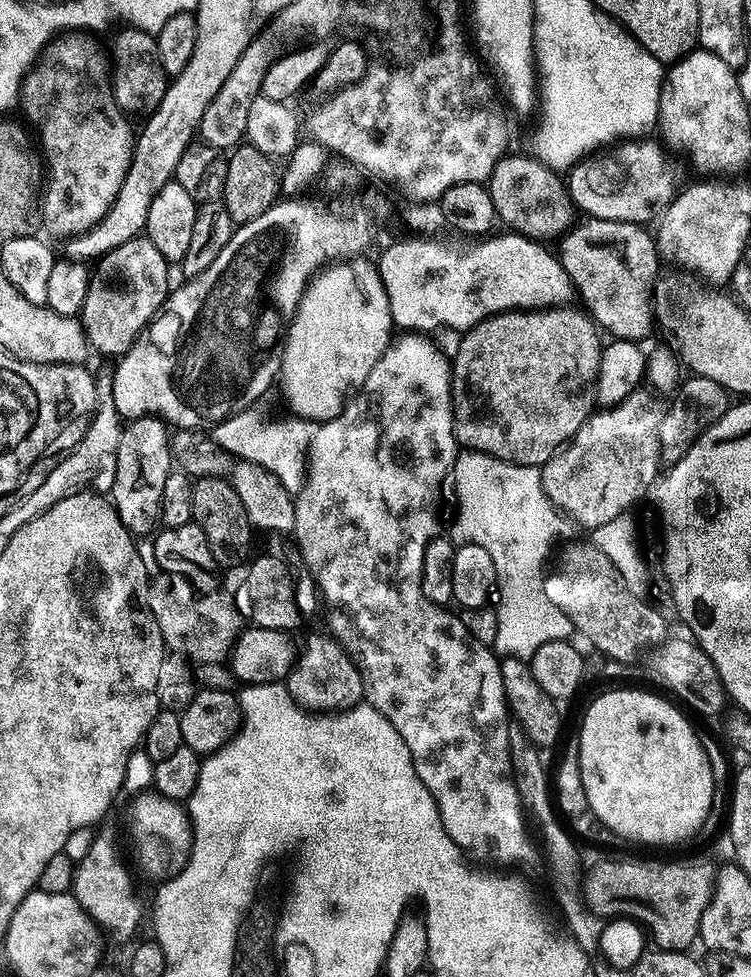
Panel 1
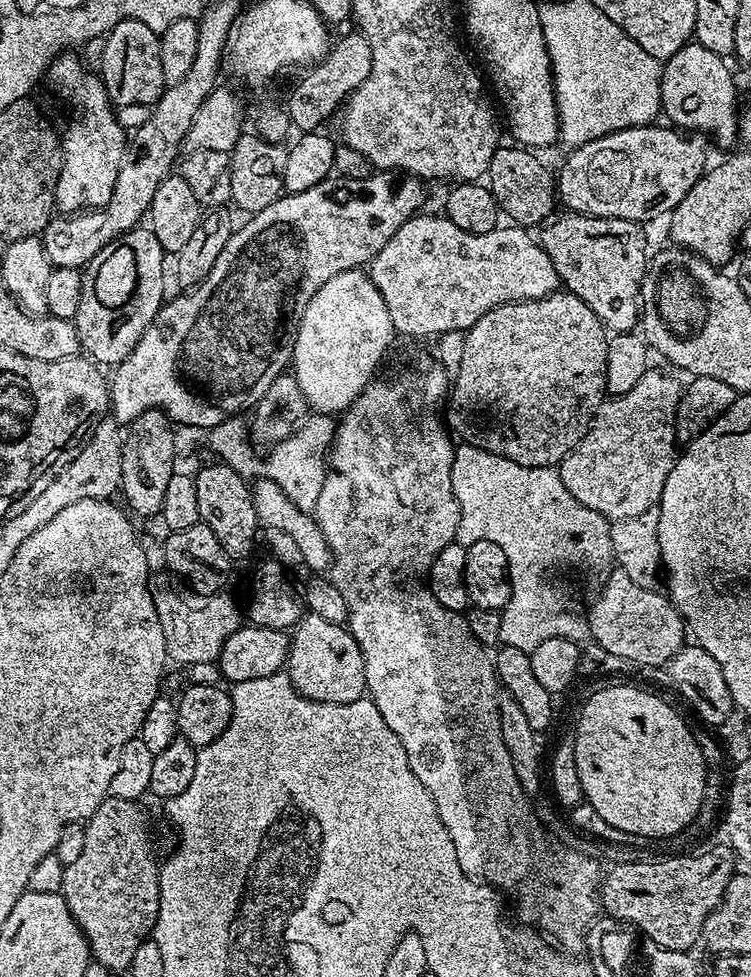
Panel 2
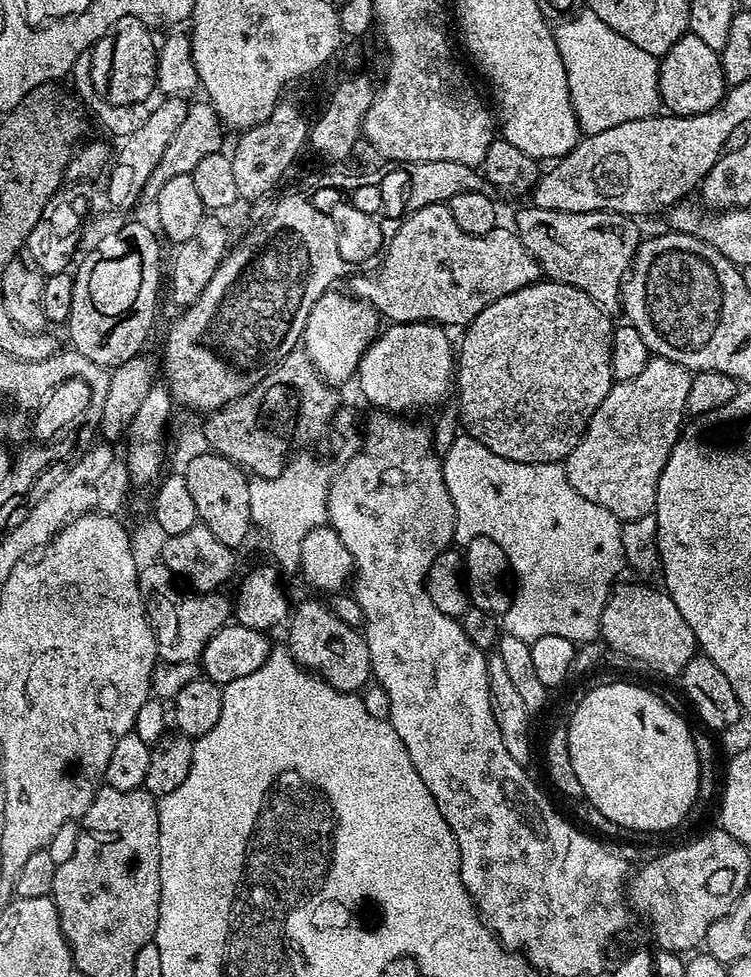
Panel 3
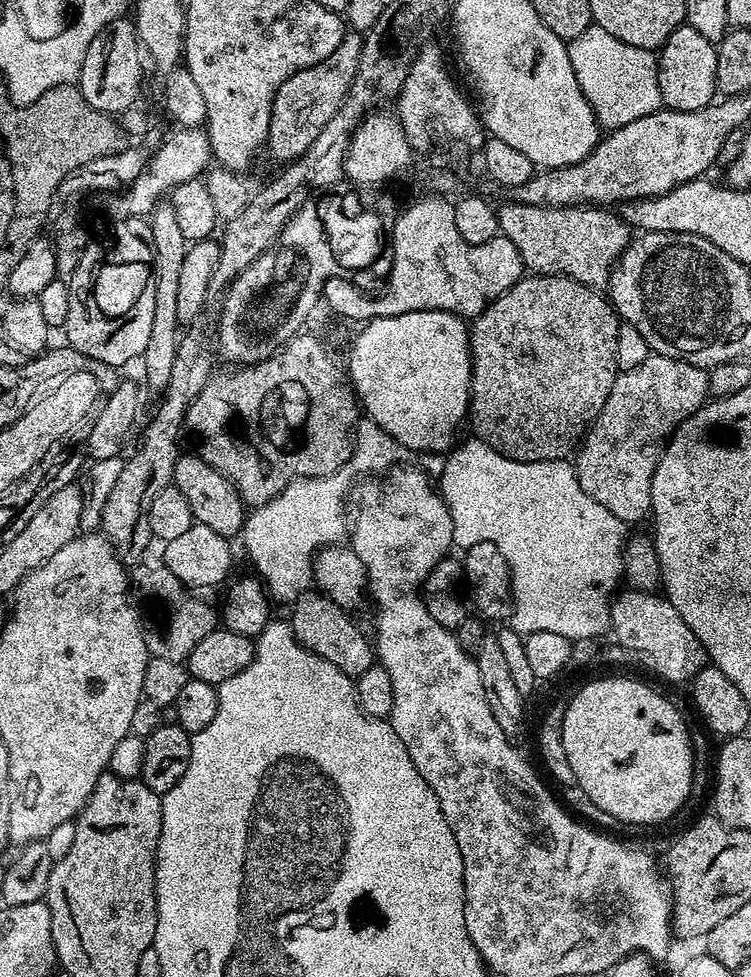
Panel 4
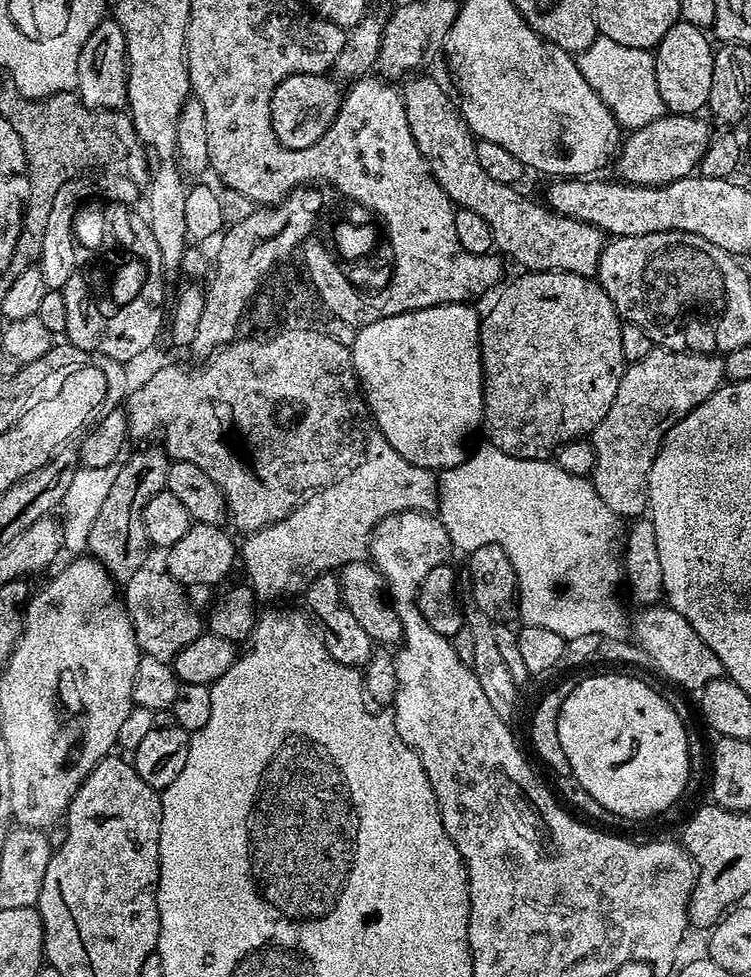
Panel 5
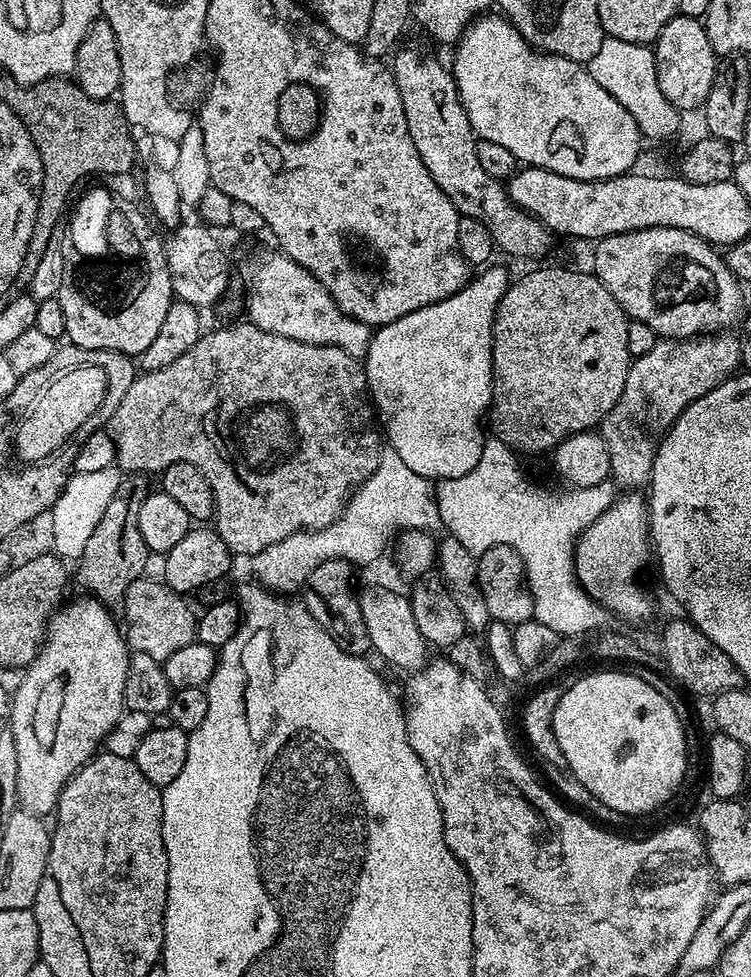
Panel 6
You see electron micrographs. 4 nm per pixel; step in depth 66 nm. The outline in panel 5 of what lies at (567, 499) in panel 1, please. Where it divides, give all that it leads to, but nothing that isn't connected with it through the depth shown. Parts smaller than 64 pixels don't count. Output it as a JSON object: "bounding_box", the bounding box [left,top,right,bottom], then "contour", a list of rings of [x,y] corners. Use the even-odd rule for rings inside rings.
{"bounding_box":[590,347,725,518],"contour":[[[653,347],[646,358],[631,361],[618,382],[618,394],[606,418],[598,422],[590,437],[596,457],[592,460],[590,479],[598,497],[606,502],[619,518],[645,515],[648,507],[648,475],[654,458],[660,452],[664,435],[690,410],[694,410],[710,394],[725,383],[724,362],[719,355],[707,352],[675,352],[669,348]]]}

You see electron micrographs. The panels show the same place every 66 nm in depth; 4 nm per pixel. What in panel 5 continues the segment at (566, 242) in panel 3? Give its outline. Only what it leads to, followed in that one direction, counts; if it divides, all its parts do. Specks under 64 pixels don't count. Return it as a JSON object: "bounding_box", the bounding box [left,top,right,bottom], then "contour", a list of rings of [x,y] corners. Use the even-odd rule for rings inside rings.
{"bounding_box":[403,74,606,277],"contour":[[[428,74],[413,75],[403,85],[404,109],[408,115],[410,134],[420,155],[453,205],[482,214],[482,218],[486,218],[486,226],[490,226],[493,245],[501,248],[499,251],[505,257],[508,255],[510,259],[517,260],[521,269],[573,272],[579,276],[595,277],[606,243],[605,233],[592,224],[553,212],[543,203],[535,204],[524,196],[516,196],[517,189],[511,184],[494,182],[494,178],[478,166],[476,140],[460,114],[457,101],[448,97],[447,90],[434,77],[424,75]]]}

